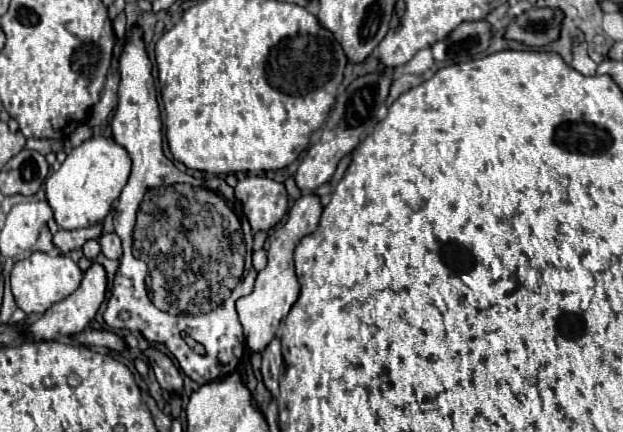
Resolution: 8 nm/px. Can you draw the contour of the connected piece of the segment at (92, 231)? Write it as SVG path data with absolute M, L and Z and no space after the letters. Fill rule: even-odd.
M93 224L93 226L87 226L87 228L77 228L77 230L59 230L55 236L53 236L53 242L55 246L61 250L61 252L71 252L71 250L77 250L81 248L89 238L99 238L101 236L101 230L103 230L103 224Z

